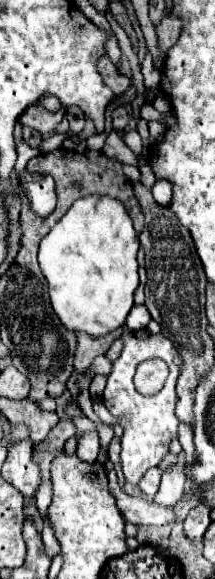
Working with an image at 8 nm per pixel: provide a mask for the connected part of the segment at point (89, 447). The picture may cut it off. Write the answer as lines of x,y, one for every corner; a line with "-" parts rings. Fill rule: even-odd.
86,434
78,440
78,450
76,450
76,456
82,460
82,462
96,462
96,456
98,456
98,450
100,450
100,438
98,434

